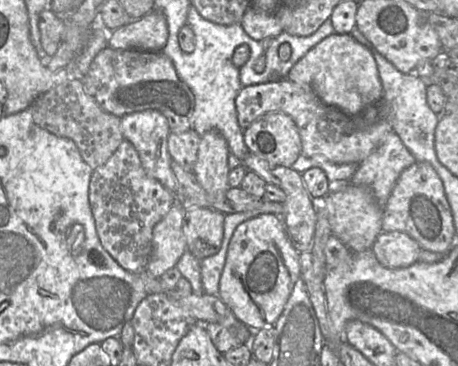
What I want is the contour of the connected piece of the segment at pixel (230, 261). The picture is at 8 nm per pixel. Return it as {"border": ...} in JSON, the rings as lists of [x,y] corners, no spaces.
{"border":[[[260,214],[242,222],[236,227],[228,246],[218,296],[234,316],[251,330],[257,331],[274,326],[284,310],[296,281],[301,276],[299,254],[280,216]]]}

